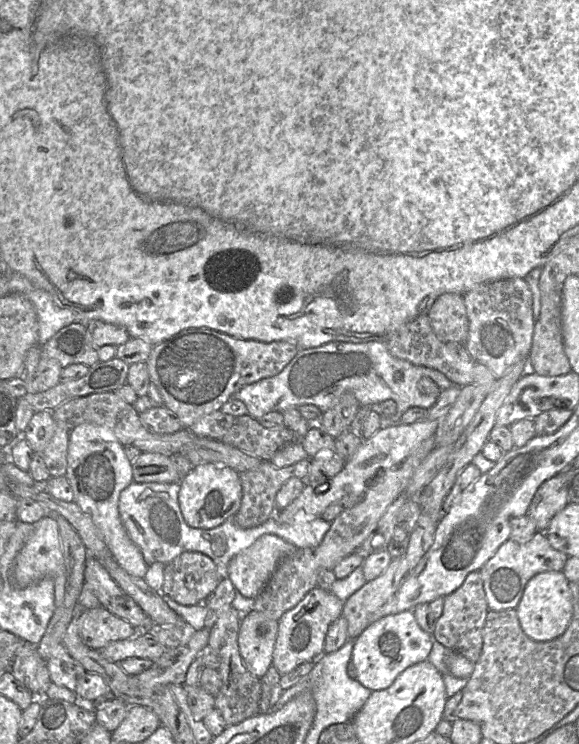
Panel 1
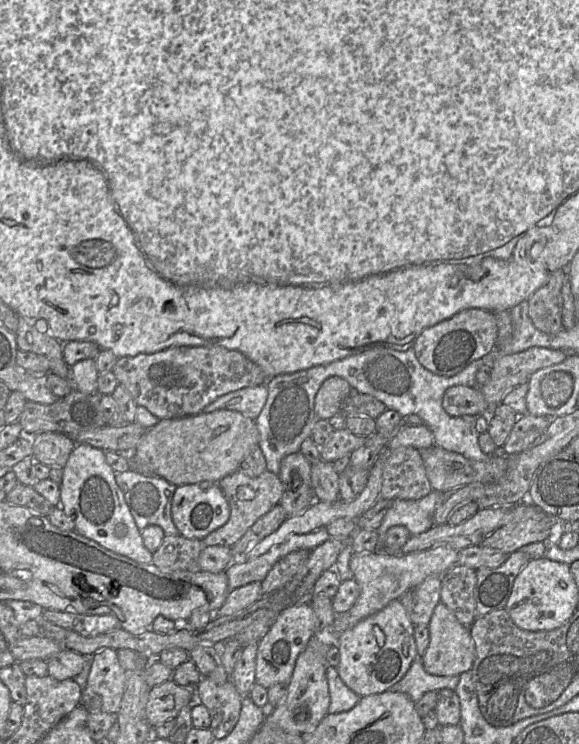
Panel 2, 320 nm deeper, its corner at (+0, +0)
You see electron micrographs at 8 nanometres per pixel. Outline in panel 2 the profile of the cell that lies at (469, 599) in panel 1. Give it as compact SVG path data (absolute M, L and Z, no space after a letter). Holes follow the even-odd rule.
M456 564L441 576L440 602L467 628L476 619L475 585L476 569L468 566Z

